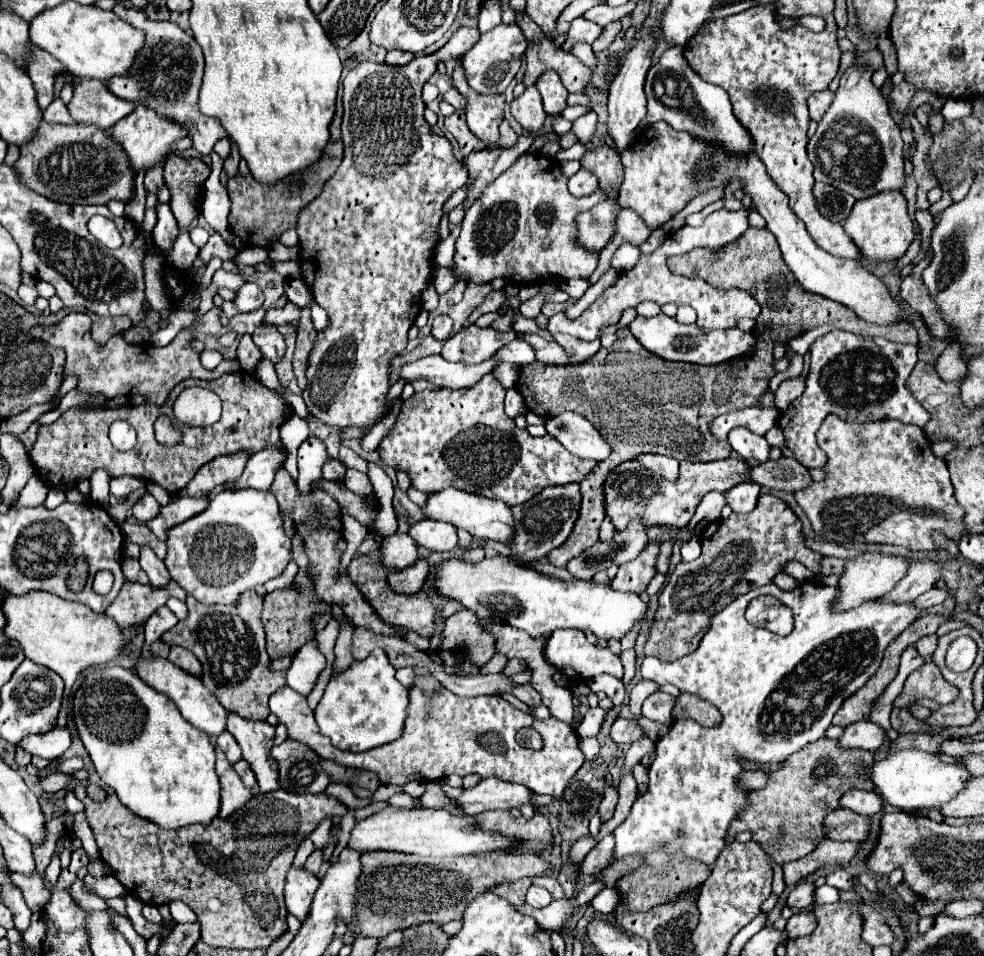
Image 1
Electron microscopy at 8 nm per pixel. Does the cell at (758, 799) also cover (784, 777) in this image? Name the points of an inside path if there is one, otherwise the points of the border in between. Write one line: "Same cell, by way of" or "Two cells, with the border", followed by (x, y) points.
Same cell, by way of (774, 793)

